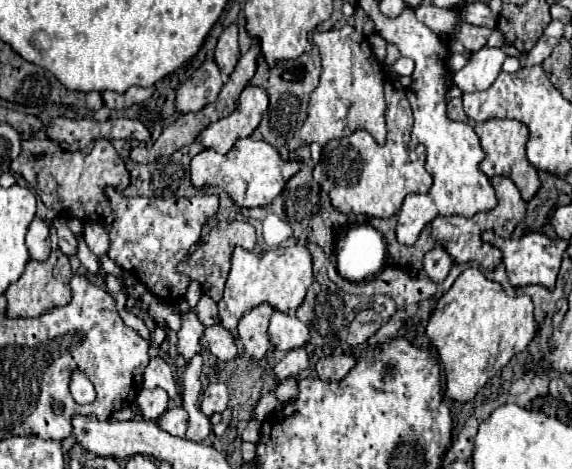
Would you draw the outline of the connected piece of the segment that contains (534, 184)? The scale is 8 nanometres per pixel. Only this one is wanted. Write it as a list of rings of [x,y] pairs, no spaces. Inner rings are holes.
[[[451,98],[449,100],[447,116],[451,120],[469,122],[473,126],[473,130],[477,132],[477,136],[481,140],[481,148],[485,150],[485,160],[481,162],[481,170],[489,178],[493,178],[493,176],[509,176],[515,182],[515,186],[519,188],[523,200],[531,200],[535,196],[535,192],[539,190],[539,178],[537,178],[535,166],[531,166],[531,162],[525,156],[525,144],[529,140],[529,130],[527,130],[527,126],[523,122],[509,120],[509,118],[491,118],[491,120],[485,120],[485,122],[475,122],[475,120],[467,118],[467,114],[463,112],[461,98]]]

